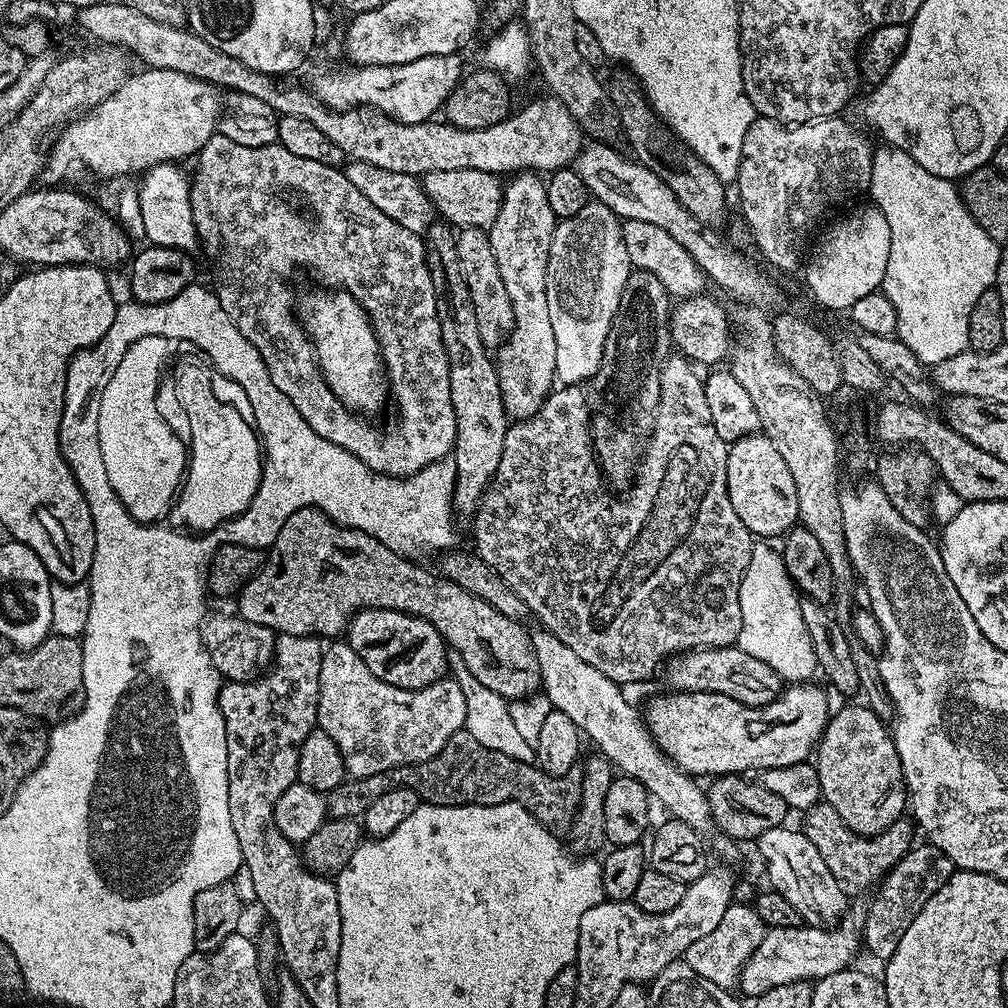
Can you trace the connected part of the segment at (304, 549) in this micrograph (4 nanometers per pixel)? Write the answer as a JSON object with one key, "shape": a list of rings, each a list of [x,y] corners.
{"shape":[[[303,508],[286,518],[278,538],[267,549],[263,566],[249,578],[244,589],[235,597],[235,611],[246,622],[266,626],[280,636],[317,638],[339,637],[336,635],[339,632],[341,635],[353,616],[364,608],[409,612],[433,624],[451,651],[457,652],[466,662],[467,670],[495,694],[504,696],[509,702],[537,695],[542,688],[538,658],[531,635],[527,631],[524,633],[525,625],[499,613],[490,602],[468,593],[462,586],[444,579],[435,571],[427,572],[420,564],[423,563],[407,556],[399,556],[362,530],[335,524],[319,508]]]}

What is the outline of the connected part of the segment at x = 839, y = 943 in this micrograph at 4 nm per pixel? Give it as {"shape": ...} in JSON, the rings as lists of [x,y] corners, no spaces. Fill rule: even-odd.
{"shape":[[[853,903],[839,924],[829,929],[811,926],[767,929],[758,950],[754,950],[740,972],[739,991],[755,998],[766,990],[774,990],[774,986],[786,986],[786,982],[815,982],[830,974],[838,974],[853,963],[856,951],[861,951],[865,915],[865,905]]]}

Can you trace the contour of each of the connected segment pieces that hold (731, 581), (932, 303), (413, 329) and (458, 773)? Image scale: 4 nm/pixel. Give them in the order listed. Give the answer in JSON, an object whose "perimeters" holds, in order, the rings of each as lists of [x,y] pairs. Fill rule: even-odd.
{"perimeters":[[[[560,386],[552,391],[544,405],[535,412],[529,420],[518,420],[509,423],[506,430],[506,442],[502,446],[502,462],[498,462],[496,477],[492,479],[492,484],[488,491],[484,493],[484,498],[480,502],[480,509],[477,510],[474,523],[476,523],[476,546],[474,552],[491,566],[493,571],[505,580],[510,590],[526,602],[533,617],[540,616],[544,608],[552,604],[552,599],[557,596],[556,616],[548,616],[544,620],[543,627],[549,632],[553,632],[559,640],[564,640],[582,662],[590,662],[594,670],[602,670],[606,678],[610,678],[615,684],[629,686],[636,684],[639,680],[648,680],[652,675],[657,675],[658,669],[668,660],[677,654],[683,654],[693,649],[720,648],[728,645],[735,645],[740,639],[742,630],[742,606],[740,605],[740,583],[744,577],[746,566],[750,566],[750,554],[754,537],[746,526],[742,526],[742,518],[738,518],[738,513],[734,510],[734,505],[730,502],[730,494],[726,486],[726,462],[728,461],[729,441],[718,438],[718,430],[714,430],[714,422],[710,422],[710,405],[706,402],[706,396],[702,396],[702,414],[698,414],[696,430],[700,434],[694,434],[694,442],[704,448],[690,450],[690,460],[698,468],[686,468],[686,462],[674,454],[674,460],[670,458],[656,458],[658,466],[662,468],[662,478],[668,484],[682,484],[684,488],[674,490],[676,494],[682,496],[652,496],[646,482],[634,480],[634,483],[627,489],[625,500],[615,500],[611,496],[611,491],[604,492],[606,489],[605,481],[599,464],[570,464],[570,458],[580,458],[580,456],[570,456],[572,450],[576,452],[576,442],[572,420],[570,420],[570,410],[578,412],[576,416],[582,422],[590,422],[590,400],[586,395],[585,389],[578,386],[578,396],[574,396],[574,408],[570,408],[570,398],[572,398],[572,386]]],[[[880,146],[873,151],[872,181],[868,183],[868,192],[870,197],[872,196],[871,203],[880,208],[882,214],[886,214],[886,223],[890,225],[890,262],[886,262],[886,274],[884,275],[882,291],[886,298],[890,298],[890,304],[894,306],[894,310],[898,314],[896,336],[902,342],[906,342],[906,346],[910,346],[910,350],[914,350],[914,354],[925,366],[935,366],[938,362],[946,362],[946,358],[954,358],[954,354],[969,351],[967,328],[970,322],[971,308],[981,297],[983,291],[995,285],[1001,245],[993,240],[990,233],[982,230],[982,226],[978,226],[978,222],[972,217],[970,210],[960,196],[959,187],[953,181],[938,178],[938,174],[930,174],[930,170],[918,166],[918,162],[914,162],[914,158],[910,158],[910,154],[906,154],[900,148]]],[[[217,134],[208,139],[206,146],[202,146],[194,163],[196,163],[196,173],[191,173],[190,176],[190,206],[194,214],[194,226],[199,247],[201,249],[204,247],[204,252],[208,255],[209,262],[212,263],[213,282],[211,281],[211,283],[214,285],[216,297],[222,310],[226,310],[226,314],[230,314],[230,318],[236,329],[242,334],[242,338],[246,338],[246,342],[250,342],[250,346],[254,346],[254,350],[258,350],[258,354],[270,374],[270,382],[274,382],[281,397],[287,403],[292,404],[294,410],[298,410],[302,414],[302,418],[310,426],[310,430],[314,430],[314,434],[326,438],[326,442],[334,442],[334,446],[342,446],[342,450],[354,454],[354,458],[361,460],[371,472],[377,472],[383,476],[403,478],[418,474],[422,469],[429,468],[431,464],[437,464],[439,460],[451,457],[456,446],[456,419],[454,418],[454,406],[450,402],[450,366],[446,356],[446,346],[442,344],[438,306],[434,298],[434,282],[430,278],[428,261],[424,259],[423,239],[417,233],[406,230],[406,226],[398,226],[398,222],[394,222],[394,218],[386,218],[386,214],[382,214],[382,210],[378,210],[378,206],[374,206],[374,202],[370,202],[370,198],[366,198],[366,194],[361,194],[352,185],[347,174],[341,169],[339,172],[339,167],[313,162],[310,158],[298,158],[298,154],[290,154],[290,150],[286,150],[279,142],[270,146],[238,146],[238,142],[230,142],[230,138]],[[276,256],[284,264],[301,264],[304,268],[313,268],[314,271],[320,272],[319,283],[321,285],[335,286],[337,289],[349,292],[364,307],[380,343],[380,354],[384,358],[386,379],[390,385],[390,396],[394,404],[396,400],[396,408],[400,411],[400,428],[394,429],[393,432],[383,432],[382,429],[367,424],[364,421],[367,419],[363,415],[347,408],[332,393],[330,386],[324,381],[324,375],[320,373],[320,364],[316,361],[316,351],[312,349],[310,338],[305,334],[304,328],[300,324],[300,318],[296,315],[295,307],[293,307],[294,292],[292,296],[292,288],[288,285],[288,276],[282,269],[276,268]]],[[[461,730],[453,734],[450,742],[446,742],[434,758],[417,764],[403,764],[363,778],[345,779],[333,792],[327,793],[328,815],[334,820],[357,819],[363,817],[372,803],[382,798],[382,794],[395,788],[409,788],[420,795],[425,804],[455,808],[463,804],[494,806],[513,800],[515,804],[521,804],[545,830],[560,838],[570,832],[579,810],[583,774],[583,767],[577,766],[566,770],[566,774],[561,776],[551,776],[535,763],[520,762],[482,746],[472,734]]]]}

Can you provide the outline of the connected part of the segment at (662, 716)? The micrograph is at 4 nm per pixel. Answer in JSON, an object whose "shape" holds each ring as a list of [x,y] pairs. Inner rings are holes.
{"shape":[[[816,682],[793,683],[785,687],[776,700],[762,706],[743,705],[725,694],[669,691],[667,695],[656,696],[648,705],[643,705],[644,722],[658,747],[693,778],[756,774],[765,768],[805,763],[815,753],[830,715],[828,696]]]}

